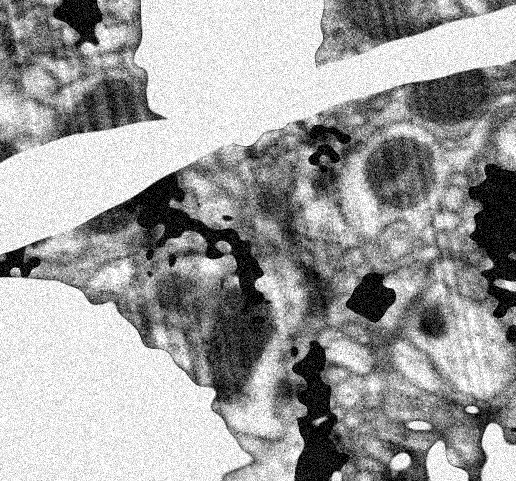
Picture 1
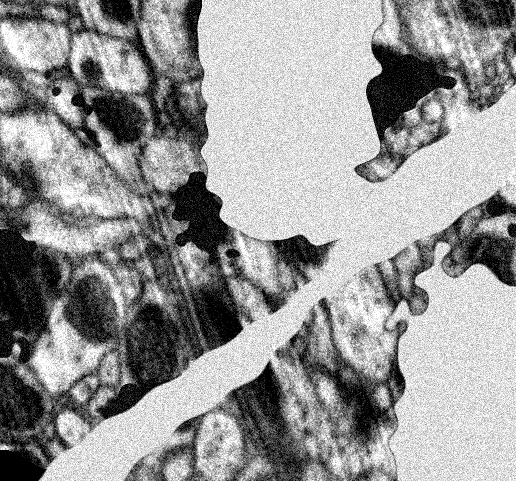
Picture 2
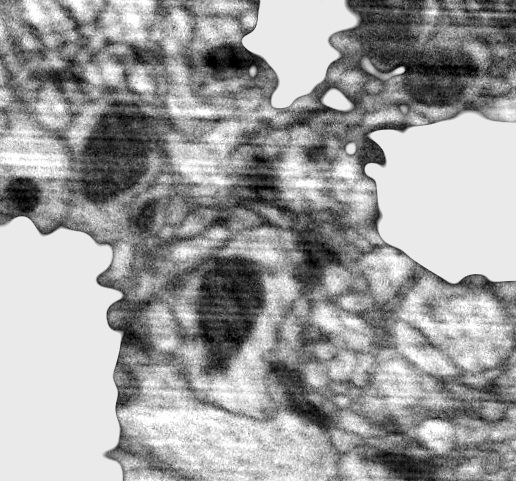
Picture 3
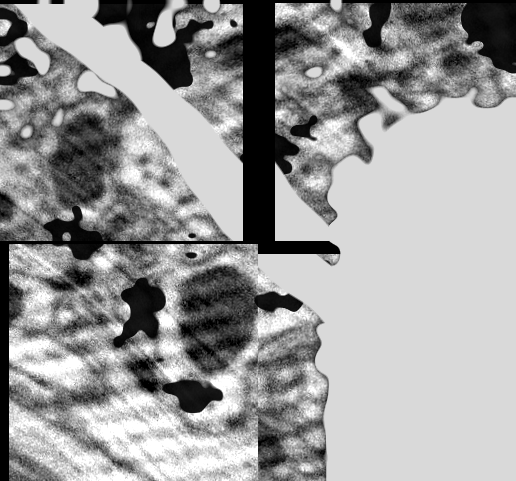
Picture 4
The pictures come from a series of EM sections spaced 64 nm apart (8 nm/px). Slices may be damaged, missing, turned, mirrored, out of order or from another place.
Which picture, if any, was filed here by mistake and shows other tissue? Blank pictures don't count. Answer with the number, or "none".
2

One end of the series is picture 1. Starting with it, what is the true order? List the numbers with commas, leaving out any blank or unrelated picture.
1, 3, 4

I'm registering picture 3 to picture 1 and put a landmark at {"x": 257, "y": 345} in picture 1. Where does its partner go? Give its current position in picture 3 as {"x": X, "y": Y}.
{"x": 248, "y": 320}

